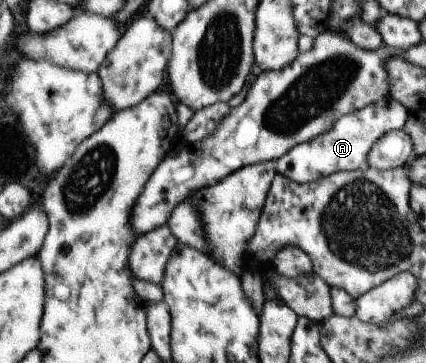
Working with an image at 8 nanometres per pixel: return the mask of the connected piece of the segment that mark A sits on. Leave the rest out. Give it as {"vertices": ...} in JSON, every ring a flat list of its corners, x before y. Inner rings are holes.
{"vertices":[[386,96,336,119,332,126,306,142,297,144,273,161,277,174,282,174,290,182,313,182,334,172,365,168,366,154,370,146,385,132,402,129,410,111,393,97]]}

